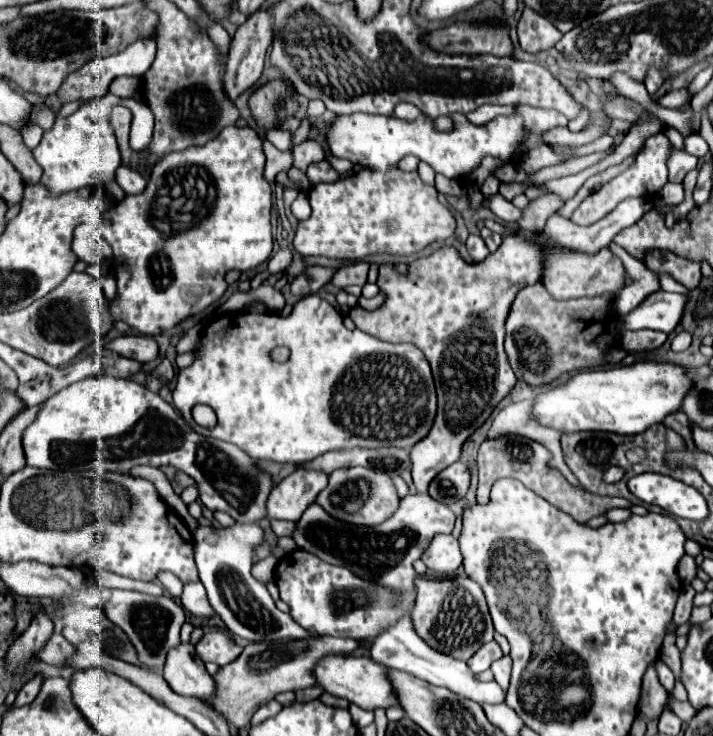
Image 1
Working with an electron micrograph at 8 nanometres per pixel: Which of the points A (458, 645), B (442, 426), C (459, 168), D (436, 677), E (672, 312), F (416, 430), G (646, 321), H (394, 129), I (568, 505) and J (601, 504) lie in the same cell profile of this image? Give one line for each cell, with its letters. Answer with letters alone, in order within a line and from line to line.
A
B
C H
D
E G
F
I J

